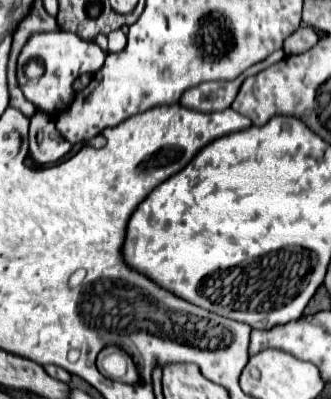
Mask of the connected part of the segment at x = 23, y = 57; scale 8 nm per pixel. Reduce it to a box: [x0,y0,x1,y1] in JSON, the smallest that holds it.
[19,31,107,115]

